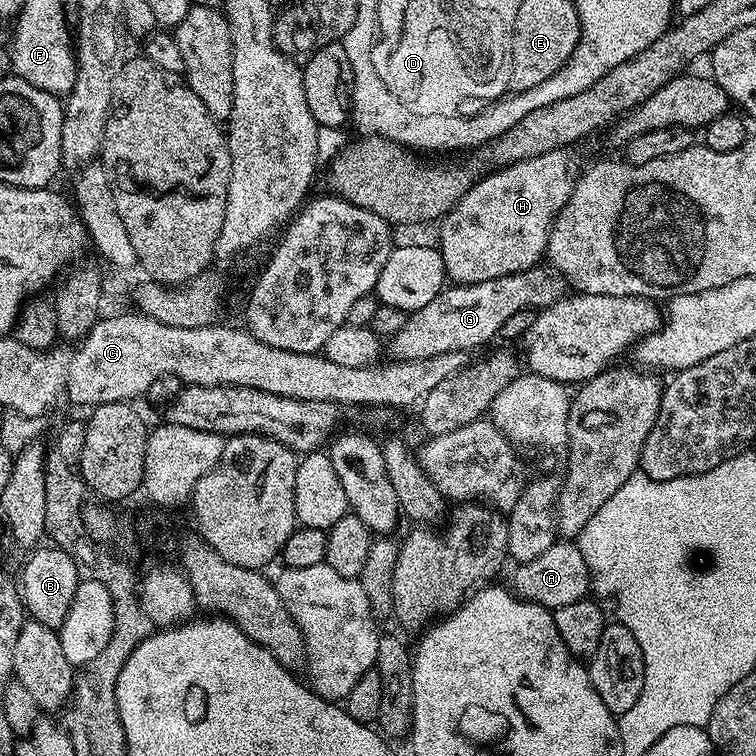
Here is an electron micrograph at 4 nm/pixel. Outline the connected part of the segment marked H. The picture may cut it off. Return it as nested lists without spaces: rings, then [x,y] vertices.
[[[555,148],[546,154],[538,154],[538,158],[526,158],[522,162],[514,162],[505,168],[497,168],[489,171],[489,176],[481,175],[479,179],[477,179],[469,192],[448,211],[448,215],[443,217],[438,224],[438,227],[440,227],[440,241],[438,241],[438,247],[442,254],[442,262],[444,263],[447,279],[451,281],[453,285],[477,284],[483,280],[493,280],[494,278],[509,276],[510,274],[518,274],[519,272],[525,272],[526,270],[537,267],[537,265],[545,259],[548,250],[548,235],[552,229],[552,223],[556,221],[556,215],[562,210],[562,206],[566,206],[566,202],[572,193],[572,188],[576,185],[578,179],[577,169],[572,169],[572,154],[571,151]]]

